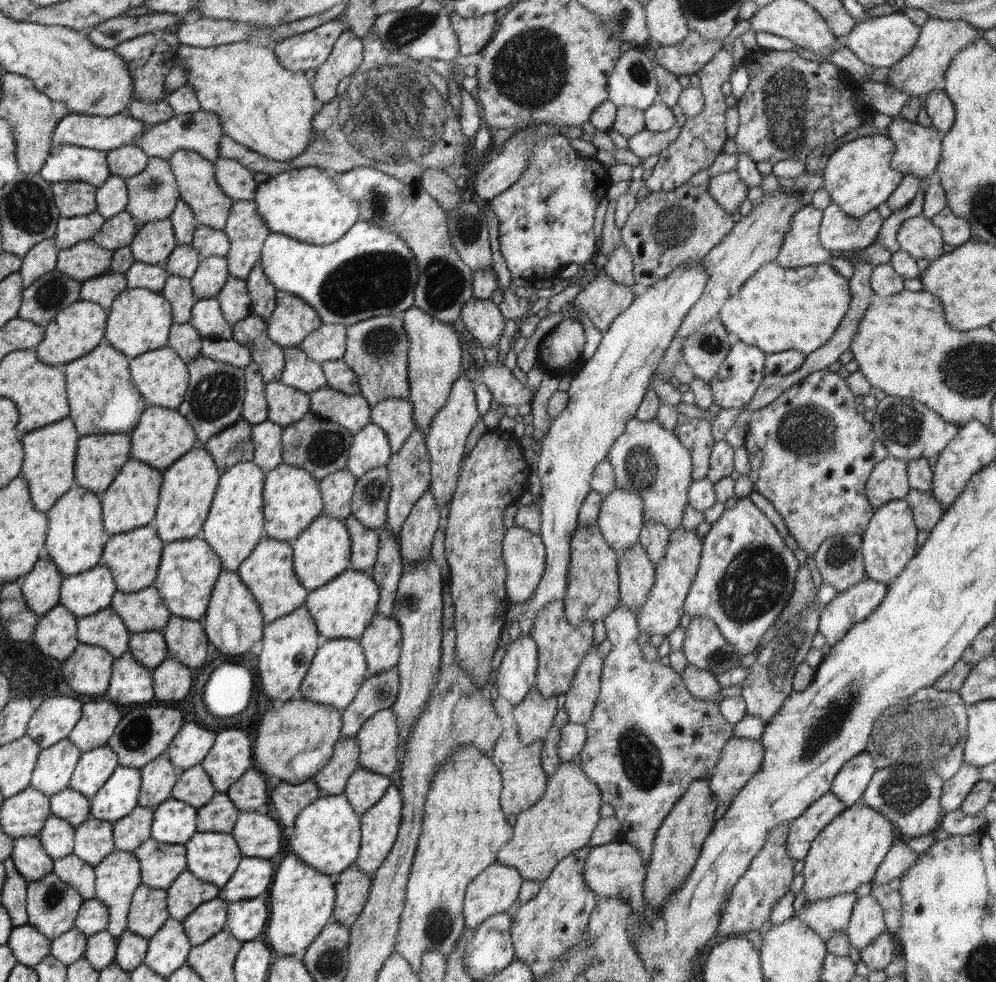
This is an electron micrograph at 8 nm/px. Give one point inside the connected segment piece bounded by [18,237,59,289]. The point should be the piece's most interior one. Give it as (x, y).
(42, 257)

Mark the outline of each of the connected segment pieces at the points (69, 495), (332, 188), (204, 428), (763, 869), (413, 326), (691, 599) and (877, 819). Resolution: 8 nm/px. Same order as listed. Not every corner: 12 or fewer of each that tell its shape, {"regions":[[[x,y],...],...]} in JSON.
{"regions":[[[78,486],[47,511],[45,548],[64,578],[99,565],[101,495]],[[330,172],[268,176],[253,201],[271,233],[330,245],[360,220]],[[200,354],[177,411],[197,447],[241,418],[244,368]],[[786,827],[734,885],[718,935],[741,936],[770,920],[797,860]],[[412,305],[409,397],[428,434],[462,374],[453,327]],[[738,498],[711,524],[684,614],[757,650],[800,568]],[[862,800],[803,858],[806,903],[871,882],[897,841]]]}

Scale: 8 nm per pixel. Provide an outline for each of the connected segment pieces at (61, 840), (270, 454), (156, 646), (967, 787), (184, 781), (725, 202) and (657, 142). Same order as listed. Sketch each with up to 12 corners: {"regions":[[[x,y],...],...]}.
{"regions":[[[53,814],[37,836],[50,858],[73,852],[75,826]],[[252,426],[253,461],[263,471],[282,463],[283,426]],[[161,631],[130,634],[128,652],[155,669],[167,656]],[[962,763],[942,787],[940,806],[959,809],[978,781],[978,766]],[[200,764],[180,772],[171,797],[199,809],[217,792]],[[734,169],[709,178],[705,187],[732,215],[749,186]],[[680,126],[660,133],[644,128],[628,139],[640,159],[658,155],[676,142]]]}

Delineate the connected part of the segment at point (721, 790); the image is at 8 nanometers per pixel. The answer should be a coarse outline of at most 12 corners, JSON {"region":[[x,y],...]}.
{"region":[[730,737],[709,787],[729,802],[763,766],[760,741]]}

